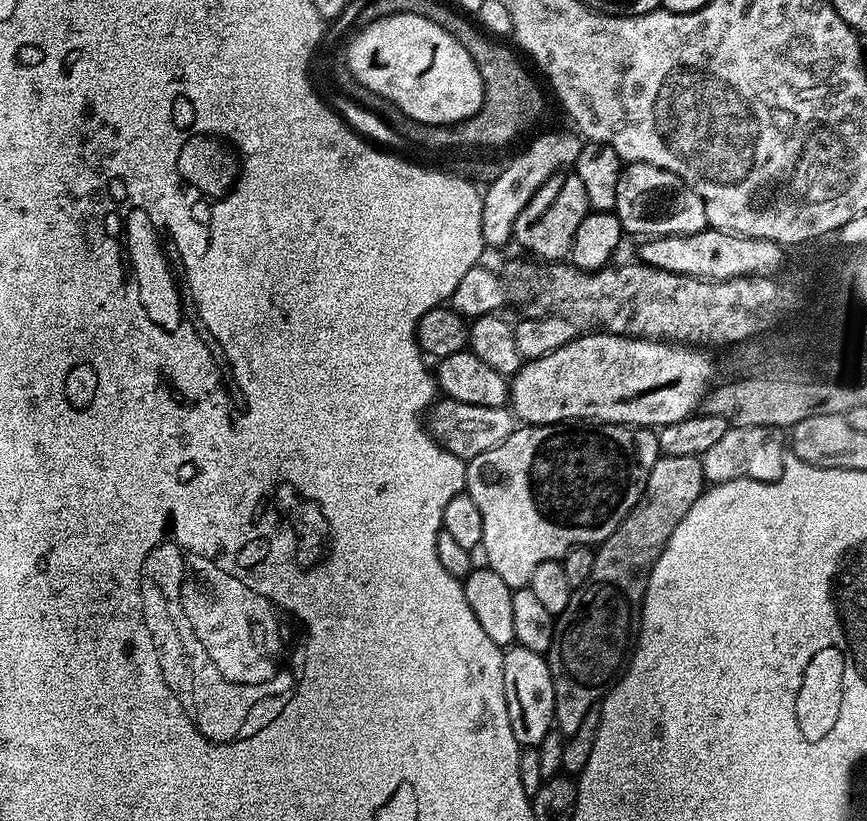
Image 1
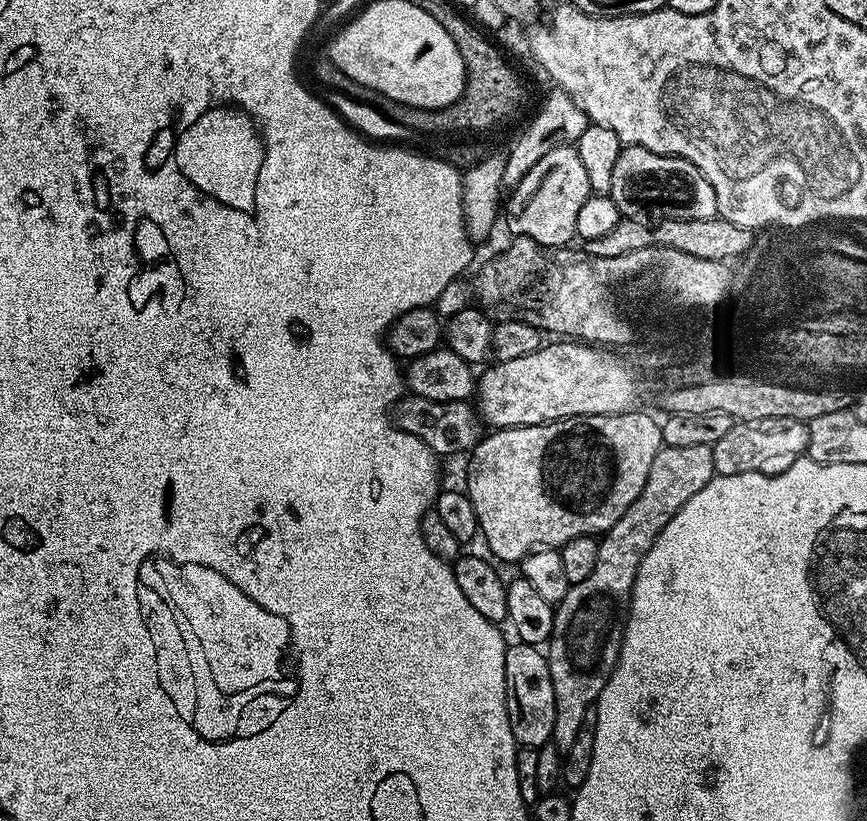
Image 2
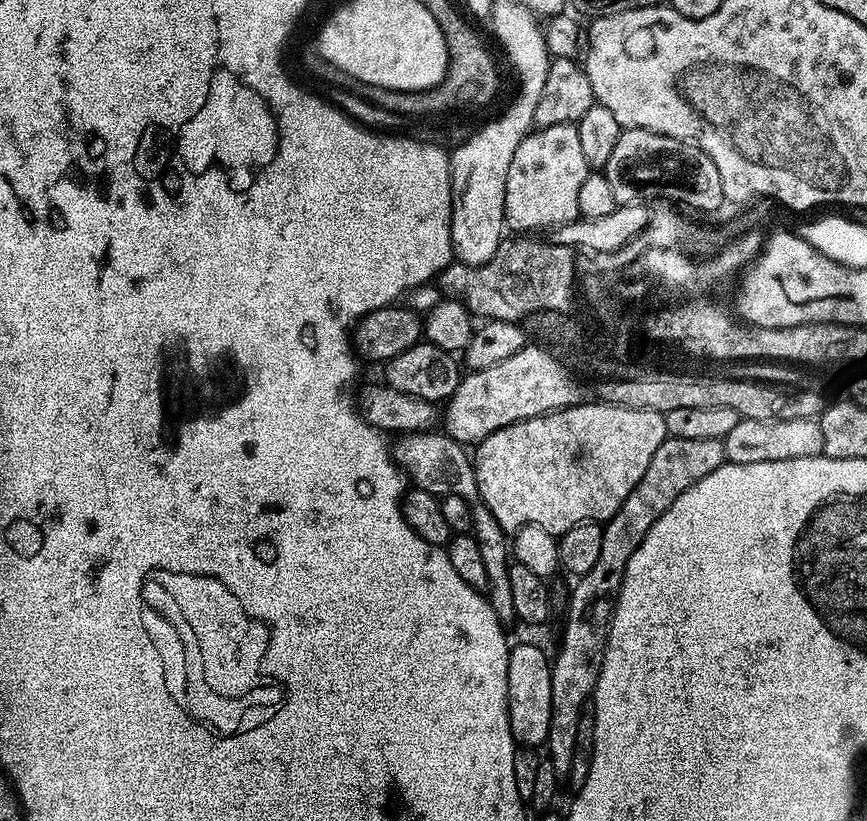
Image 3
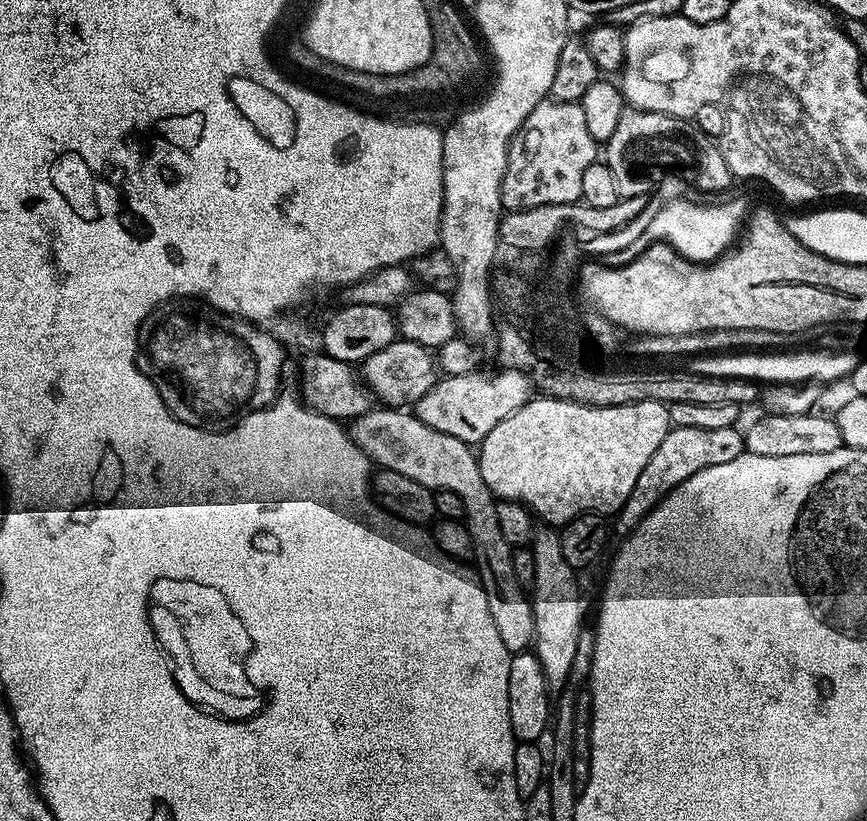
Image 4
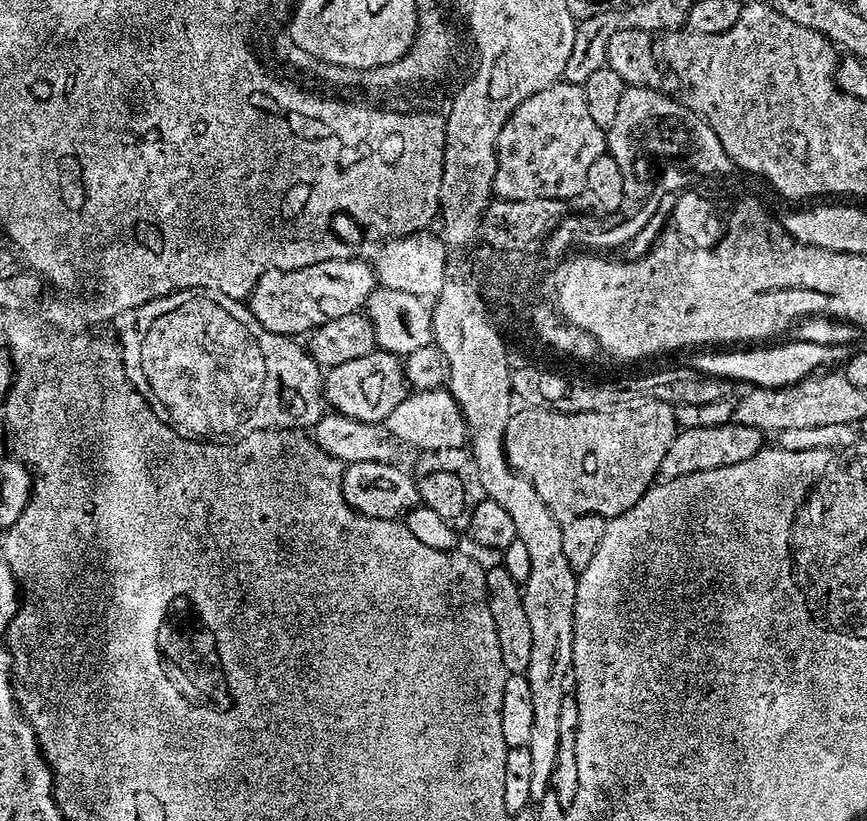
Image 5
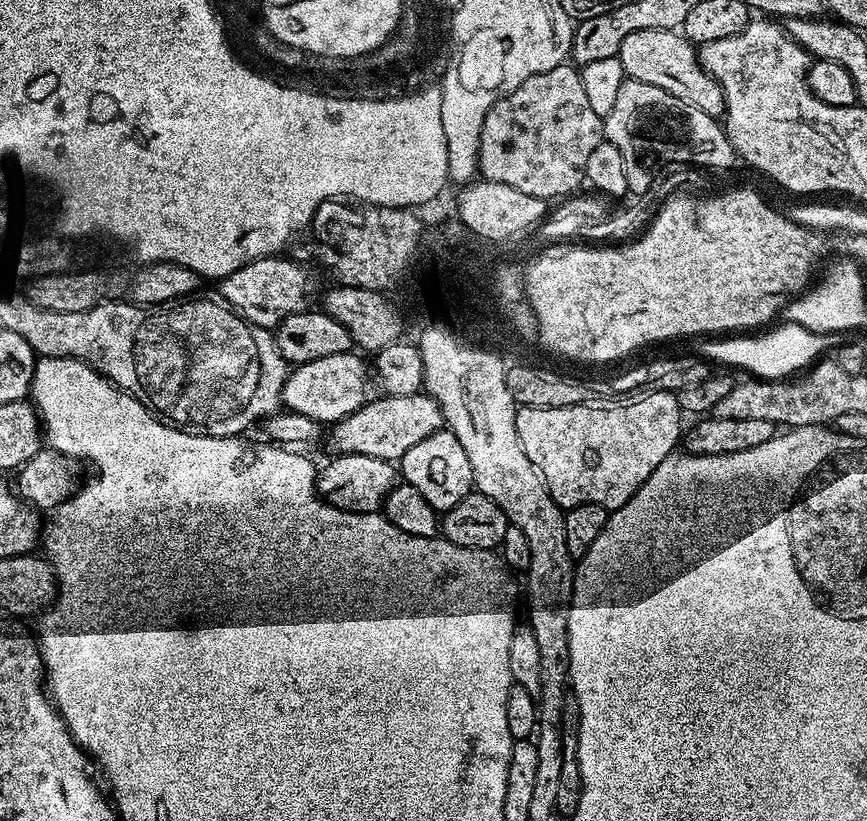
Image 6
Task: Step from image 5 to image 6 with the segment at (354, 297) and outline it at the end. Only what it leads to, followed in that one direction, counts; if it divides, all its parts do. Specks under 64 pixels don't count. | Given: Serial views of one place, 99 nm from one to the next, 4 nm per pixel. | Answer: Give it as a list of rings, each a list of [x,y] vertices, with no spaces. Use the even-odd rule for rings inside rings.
[[[280,254],[263,256],[261,260],[243,264],[234,270],[232,276],[225,276],[219,281],[219,295],[251,324],[269,330],[279,328],[290,314],[307,311],[310,306],[308,299],[318,290],[317,278],[304,265],[284,258]]]

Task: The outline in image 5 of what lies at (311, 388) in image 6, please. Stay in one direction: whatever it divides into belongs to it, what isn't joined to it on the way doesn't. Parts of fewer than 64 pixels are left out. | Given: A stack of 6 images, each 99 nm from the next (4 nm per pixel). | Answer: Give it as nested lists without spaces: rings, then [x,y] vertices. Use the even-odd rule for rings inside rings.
[[[377,350],[362,354],[362,358],[350,358],[348,362],[335,364],[322,376],[324,398],[329,409],[352,419],[375,422],[387,421],[390,410],[408,396],[410,385],[401,357],[393,352]]]

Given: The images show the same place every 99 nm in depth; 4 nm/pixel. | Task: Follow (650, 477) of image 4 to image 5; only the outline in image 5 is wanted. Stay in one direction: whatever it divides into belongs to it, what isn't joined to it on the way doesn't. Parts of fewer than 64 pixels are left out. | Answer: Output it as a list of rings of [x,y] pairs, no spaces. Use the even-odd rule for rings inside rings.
[[[735,422],[719,424],[718,426],[680,428],[676,437],[670,442],[670,450],[666,450],[666,458],[662,458],[659,475],[671,478],[734,466],[738,462],[746,462],[758,455],[765,447],[766,441],[764,440],[766,440],[765,433],[761,432],[760,429]]]

